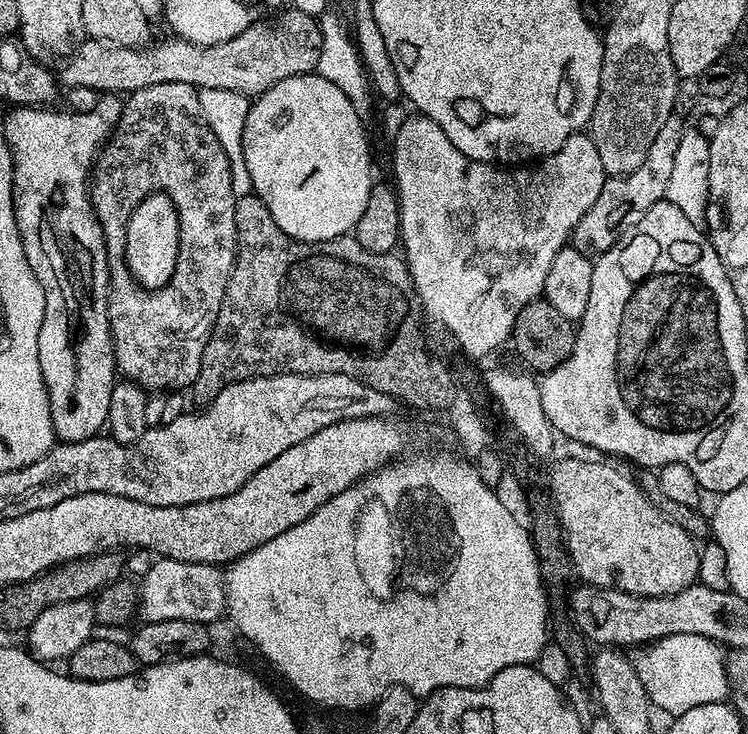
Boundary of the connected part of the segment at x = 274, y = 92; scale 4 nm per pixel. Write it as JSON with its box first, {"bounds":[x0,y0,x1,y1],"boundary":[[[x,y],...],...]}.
{"bounds":[242,74,374,244],"boundary":[[[309,74],[307,76],[291,76],[266,90],[261,96],[251,101],[248,113],[246,114],[246,126],[242,130],[242,150],[246,158],[246,170],[250,170],[250,182],[252,191],[258,199],[270,210],[274,222],[286,230],[286,234],[295,240],[304,240],[308,244],[333,240],[339,236],[351,233],[356,227],[358,218],[362,218],[362,210],[366,210],[366,198],[370,198],[370,190],[374,183],[372,177],[372,152],[368,149],[368,134],[364,130],[365,121],[358,118],[358,110],[350,106],[350,98],[334,86],[334,82],[326,82],[326,78]]]}

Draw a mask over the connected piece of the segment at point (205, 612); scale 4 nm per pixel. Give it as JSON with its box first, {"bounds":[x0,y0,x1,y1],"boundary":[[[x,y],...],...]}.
{"bounds":[138,559,226,626],"boundary":[[[157,559],[157,564],[139,585],[138,616],[141,621],[166,622],[167,619],[189,619],[207,626],[214,625],[226,612],[224,572],[214,564],[191,564],[177,560]]]}

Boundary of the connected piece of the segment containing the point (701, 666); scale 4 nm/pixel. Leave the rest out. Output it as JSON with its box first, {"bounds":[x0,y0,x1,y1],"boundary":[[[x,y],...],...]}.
{"bounds":[634,634,729,718],"boundary":[[[678,634],[653,640],[634,656],[636,673],[642,678],[653,709],[661,708],[675,718],[694,706],[719,704],[729,699],[728,679],[724,665],[725,649],[710,638],[698,634]]]}

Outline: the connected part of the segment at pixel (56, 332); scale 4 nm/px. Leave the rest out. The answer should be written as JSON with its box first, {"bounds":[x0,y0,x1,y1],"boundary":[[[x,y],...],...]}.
{"bounds":[2,93,123,444],"boundary":[[[101,93],[98,104],[94,106],[92,112],[74,112],[71,110],[48,112],[52,110],[44,106],[16,106],[11,109],[12,113],[9,116],[5,115],[2,120],[5,124],[8,155],[12,166],[12,205],[16,215],[16,225],[20,231],[22,246],[26,250],[26,262],[30,262],[30,270],[34,270],[46,298],[46,314],[42,314],[42,330],[38,330],[38,366],[42,366],[42,378],[50,398],[50,418],[56,431],[56,439],[66,444],[89,440],[90,437],[97,435],[107,425],[108,411],[110,410],[110,390],[114,390],[118,379],[116,359],[112,349],[110,322],[108,321],[108,263],[106,262],[106,250],[103,248],[102,226],[94,214],[92,200],[88,196],[90,169],[95,164],[97,156],[100,155],[101,148],[111,136],[112,129],[115,128],[118,119],[115,113],[107,115],[104,112],[107,110],[108,104],[113,104],[113,109],[118,110],[123,107],[123,99],[117,93]]]}

